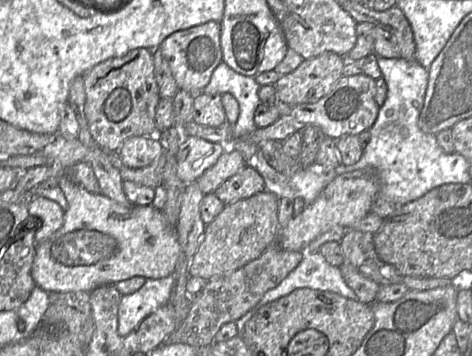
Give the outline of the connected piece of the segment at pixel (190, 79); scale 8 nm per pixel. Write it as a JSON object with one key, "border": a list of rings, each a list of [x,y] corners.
{"border":[[[209,21],[176,31],[161,42],[159,50],[168,62],[179,89],[196,94],[209,83],[214,69],[222,62],[220,34],[220,22]]]}

